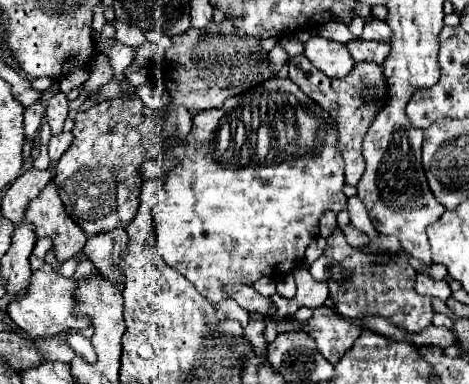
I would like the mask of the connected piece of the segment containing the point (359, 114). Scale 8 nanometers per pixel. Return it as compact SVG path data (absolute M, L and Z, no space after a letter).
M305 55L293 57L289 61L289 77L305 91L311 99L315 99L329 115L339 123L339 141L341 141L341 153L345 159L345 181L349 185L357 185L361 175L365 173L365 159L361 155L361 141L365 133L369 131L369 125L373 125L373 117L383 109L387 103L387 91L389 85L383 75L381 65L373 65L371 61L357 61L349 75L341 79L325 77L313 63L307 61Z

